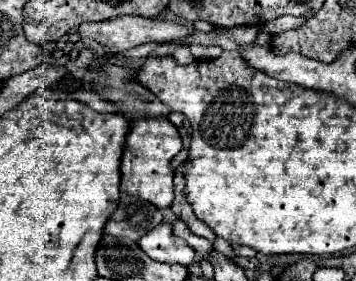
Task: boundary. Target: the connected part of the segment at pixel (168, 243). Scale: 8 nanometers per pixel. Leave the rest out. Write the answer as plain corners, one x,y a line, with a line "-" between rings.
161,223
153,233
141,237
139,247
155,261
161,263
179,263
179,265
193,265
197,263
197,253
179,237
173,235
171,223

